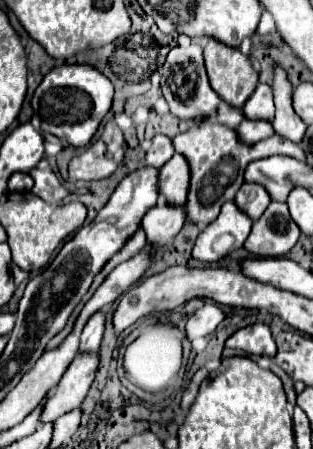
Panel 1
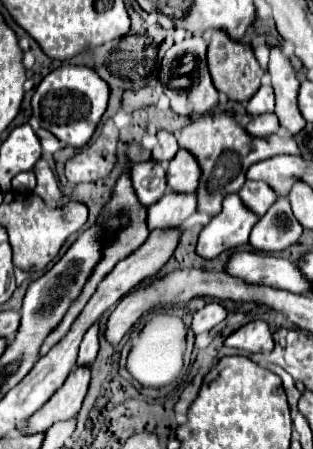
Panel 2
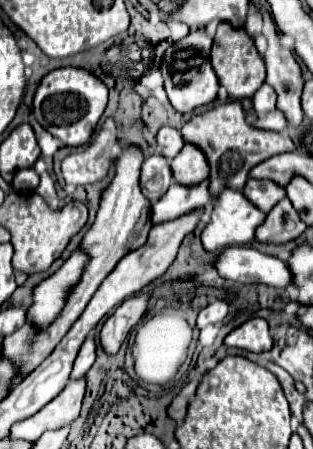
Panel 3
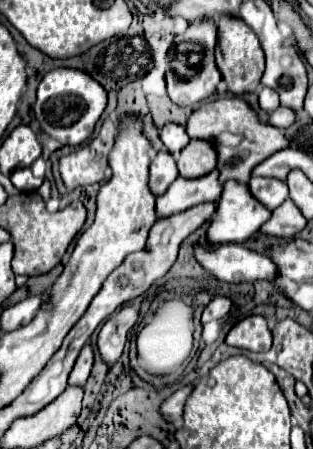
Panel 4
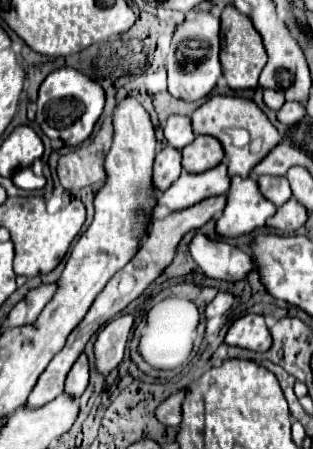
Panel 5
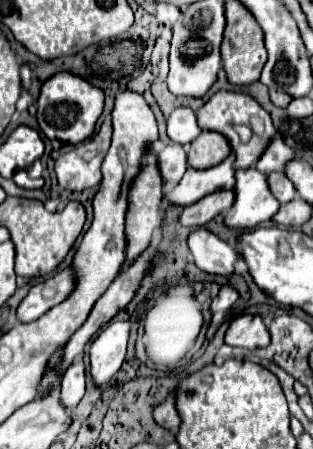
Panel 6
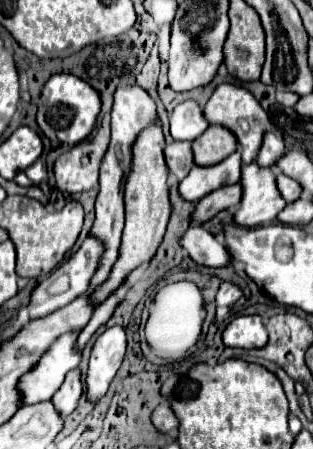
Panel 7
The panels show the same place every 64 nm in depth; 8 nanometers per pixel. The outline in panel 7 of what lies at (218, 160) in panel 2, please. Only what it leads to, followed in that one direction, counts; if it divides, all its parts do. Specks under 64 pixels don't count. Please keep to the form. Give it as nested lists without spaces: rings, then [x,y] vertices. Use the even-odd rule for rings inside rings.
[[[220,84],[214,90],[214,94],[210,96],[210,100],[206,102],[206,106],[202,108],[202,112],[204,112],[204,118],[208,120],[208,124],[224,126],[226,130],[230,130],[236,136],[240,152],[242,152],[242,164],[252,164],[256,160],[260,146],[262,146],[262,140],[264,140],[264,134],[270,128],[270,118],[268,118],[266,110],[260,106],[260,102],[246,88],[240,88],[240,86],[234,86],[234,84]],[[242,120],[246,120],[248,126],[250,126],[250,130],[246,134],[240,128]]]

